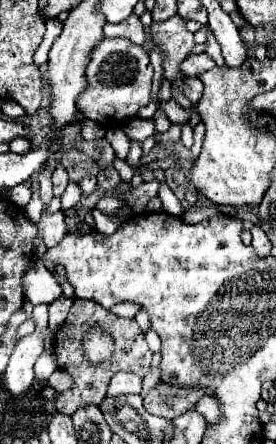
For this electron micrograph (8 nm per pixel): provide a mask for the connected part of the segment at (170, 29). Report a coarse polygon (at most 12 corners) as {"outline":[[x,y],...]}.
{"outline":[[183,18],[151,24],[151,40],[165,54],[169,82],[181,74],[195,46]]}

